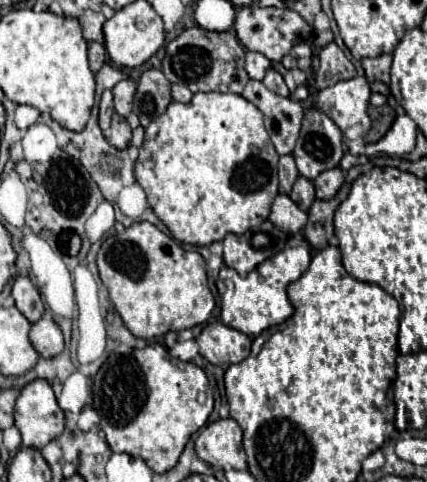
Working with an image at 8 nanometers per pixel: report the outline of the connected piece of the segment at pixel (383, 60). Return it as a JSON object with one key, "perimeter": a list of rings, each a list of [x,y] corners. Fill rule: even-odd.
{"perimeter":[[[381,54],[375,58],[363,58],[361,60],[365,76],[369,82],[381,80],[385,84],[389,84],[389,68],[391,68],[391,54]]]}

